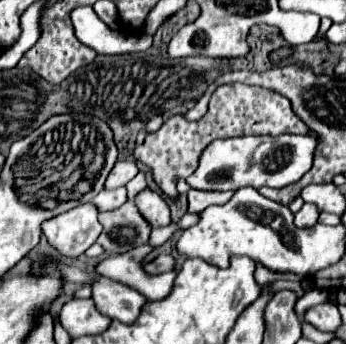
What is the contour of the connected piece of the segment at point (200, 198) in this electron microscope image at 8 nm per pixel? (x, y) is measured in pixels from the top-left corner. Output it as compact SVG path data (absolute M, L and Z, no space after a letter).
M188 191L188 213L200 213L212 203L224 203L234 195L234 191Z

